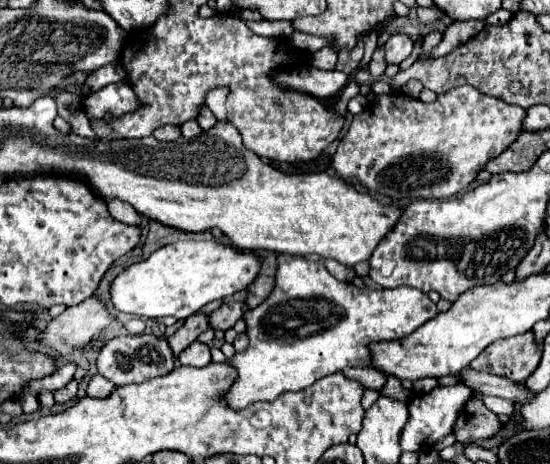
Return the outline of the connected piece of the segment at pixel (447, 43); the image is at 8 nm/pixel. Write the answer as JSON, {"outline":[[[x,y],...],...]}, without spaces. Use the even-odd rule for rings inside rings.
{"outline":[[[481,20],[453,22],[444,32],[442,42],[433,48],[431,54],[424,54],[419,58],[421,60],[427,60],[449,54],[458,45],[464,44],[470,38],[476,36],[484,28],[484,25],[486,23]]]}

